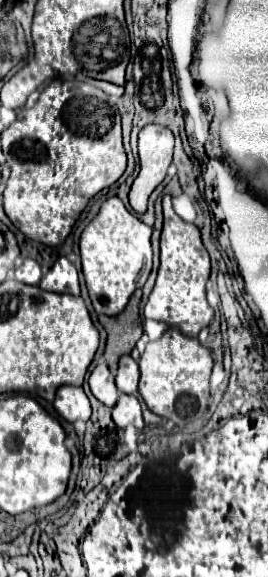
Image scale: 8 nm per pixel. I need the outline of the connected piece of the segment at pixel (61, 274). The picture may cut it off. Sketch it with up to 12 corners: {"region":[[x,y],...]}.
{"region":[[59,258],[39,288],[79,294],[77,268]]}

